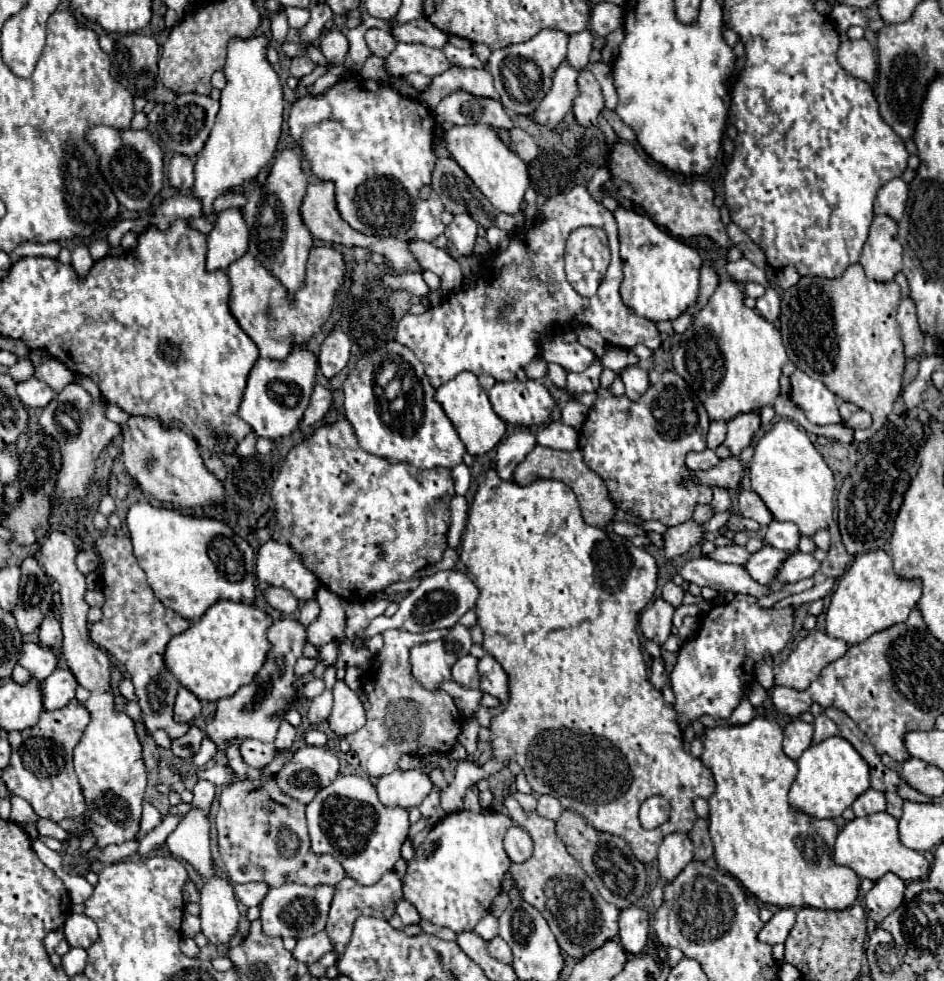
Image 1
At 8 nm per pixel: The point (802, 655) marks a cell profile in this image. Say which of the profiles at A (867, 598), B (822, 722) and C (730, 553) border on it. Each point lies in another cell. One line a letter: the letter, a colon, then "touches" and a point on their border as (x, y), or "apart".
A: touches (836, 637)
B: apart
C: apart

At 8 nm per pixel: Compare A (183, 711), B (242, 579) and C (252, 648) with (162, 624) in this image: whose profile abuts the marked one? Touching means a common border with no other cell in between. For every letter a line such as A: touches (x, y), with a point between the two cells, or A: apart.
A: touches (173, 709)
B: touches (150, 586)
C: touches (165, 650)

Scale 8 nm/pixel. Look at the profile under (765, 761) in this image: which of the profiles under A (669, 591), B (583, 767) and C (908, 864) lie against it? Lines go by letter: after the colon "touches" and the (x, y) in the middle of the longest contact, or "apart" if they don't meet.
A: apart
B: touches (712, 776)
C: touches (842, 864)

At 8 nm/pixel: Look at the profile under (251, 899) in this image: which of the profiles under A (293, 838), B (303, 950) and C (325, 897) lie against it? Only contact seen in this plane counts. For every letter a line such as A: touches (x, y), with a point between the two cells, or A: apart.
A: touches (254, 881)
B: apart
C: touches (264, 897)

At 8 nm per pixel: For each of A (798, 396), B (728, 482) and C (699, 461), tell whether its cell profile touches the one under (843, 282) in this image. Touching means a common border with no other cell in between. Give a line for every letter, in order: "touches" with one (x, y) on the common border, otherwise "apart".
A: touches (818, 380)
B: apart
C: apart

